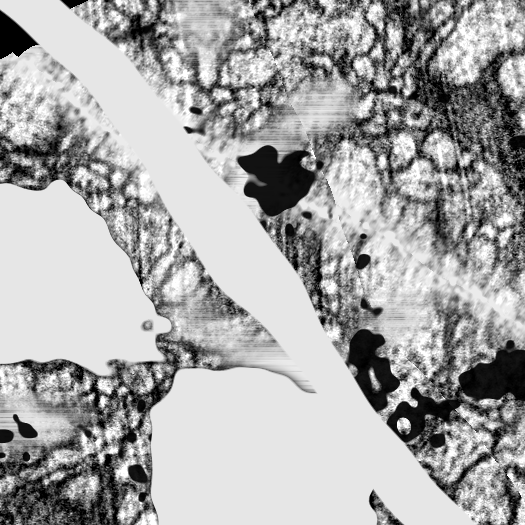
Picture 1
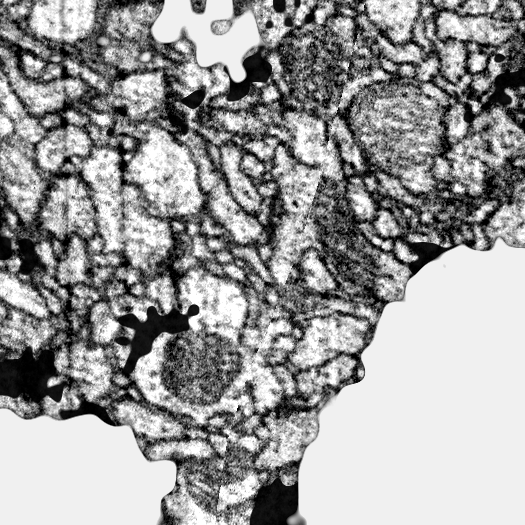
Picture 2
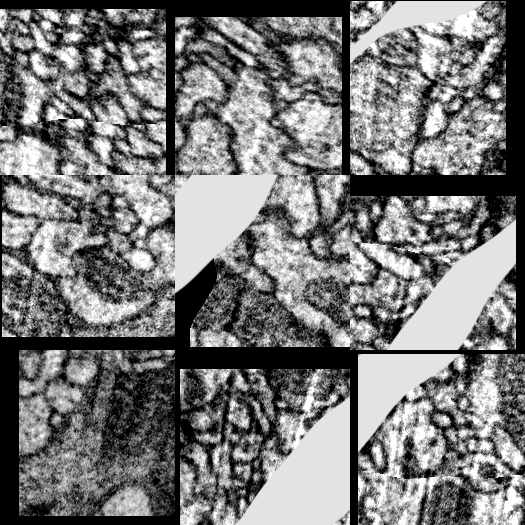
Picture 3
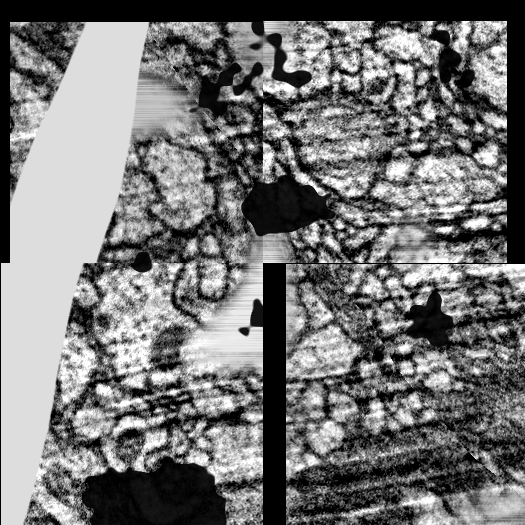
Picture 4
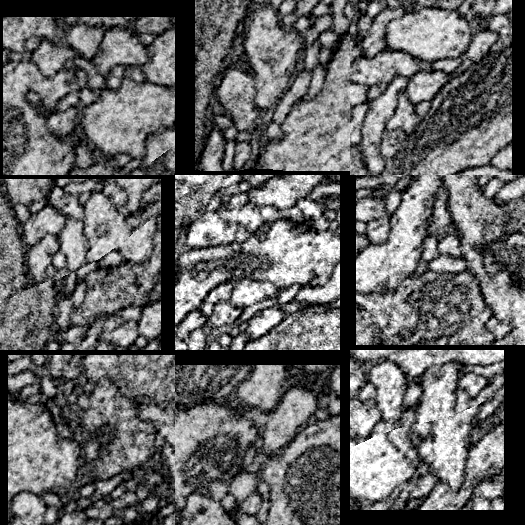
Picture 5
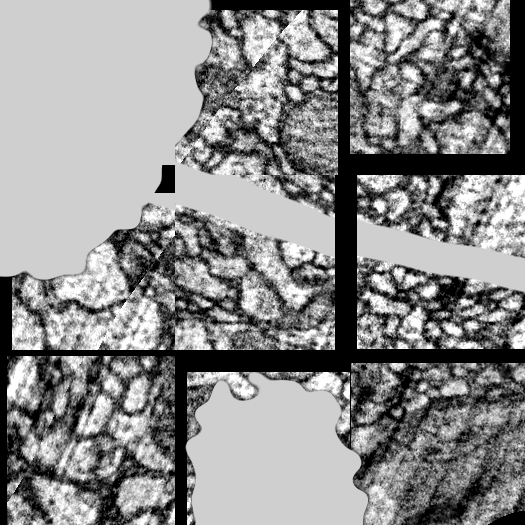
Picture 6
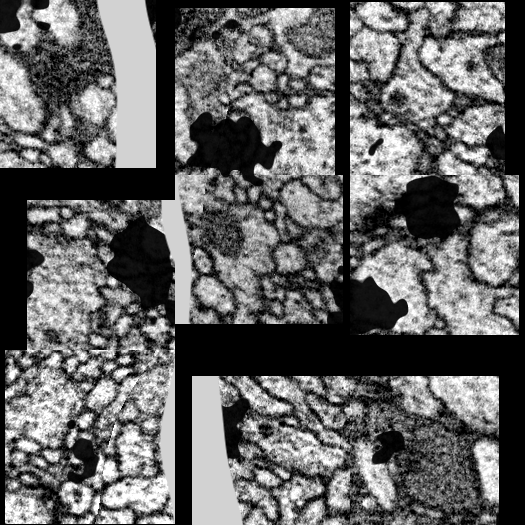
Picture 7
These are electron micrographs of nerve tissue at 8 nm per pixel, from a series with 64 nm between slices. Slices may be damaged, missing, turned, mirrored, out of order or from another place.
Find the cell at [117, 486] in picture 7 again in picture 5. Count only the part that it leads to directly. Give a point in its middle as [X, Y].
[379, 109]

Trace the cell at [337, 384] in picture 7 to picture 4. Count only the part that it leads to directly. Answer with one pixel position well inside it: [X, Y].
[237, 122]

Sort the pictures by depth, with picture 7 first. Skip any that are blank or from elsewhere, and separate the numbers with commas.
7, 1, 4, 3, 2, 5, 6

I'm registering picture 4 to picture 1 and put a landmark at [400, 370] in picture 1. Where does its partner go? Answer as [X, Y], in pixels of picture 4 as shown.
[158, 336]

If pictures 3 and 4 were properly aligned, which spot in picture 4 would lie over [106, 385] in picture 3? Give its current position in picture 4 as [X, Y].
[368, 425]

